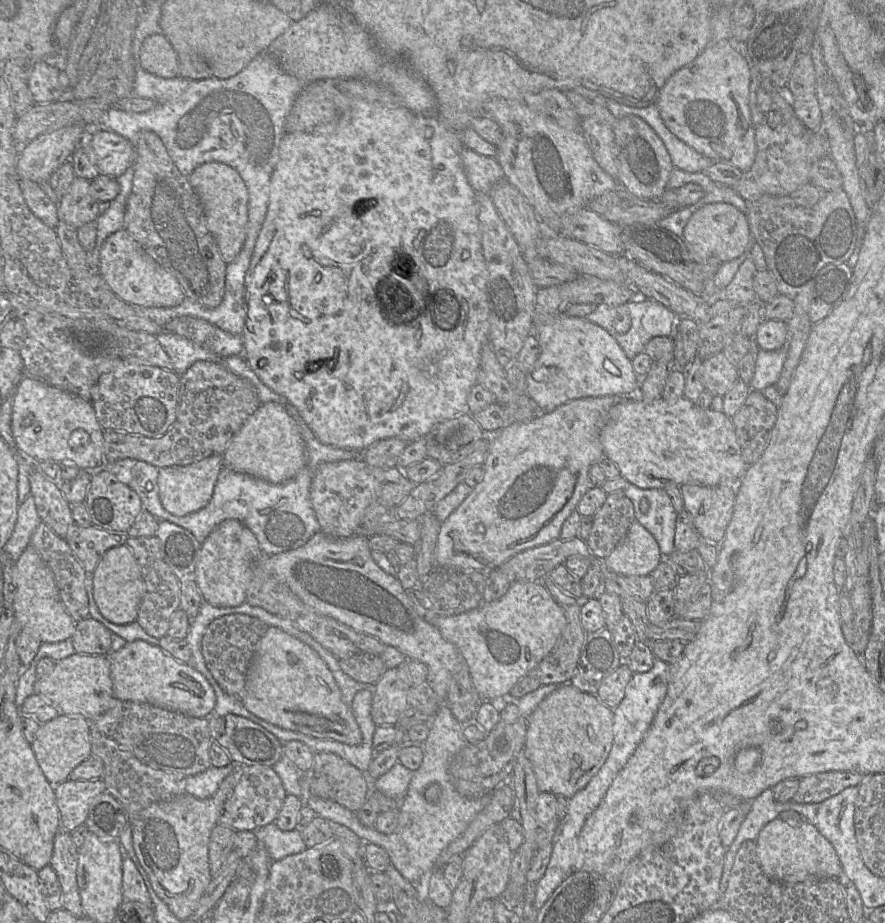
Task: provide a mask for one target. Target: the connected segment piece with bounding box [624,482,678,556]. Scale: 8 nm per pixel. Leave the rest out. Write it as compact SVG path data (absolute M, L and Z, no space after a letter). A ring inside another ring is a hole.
M629 482L624 489L626 496L634 505L636 520L643 525L657 541L663 556L669 556L674 550L677 512L671 498L662 488L639 488ZM643 498L649 501L649 509L642 512L640 502Z

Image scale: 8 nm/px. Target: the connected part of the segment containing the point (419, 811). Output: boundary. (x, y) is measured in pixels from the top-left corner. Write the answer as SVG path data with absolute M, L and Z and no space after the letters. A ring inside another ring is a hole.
M442 703L440 705L437 713L431 718L429 727L429 735L422 744L423 760L417 770L412 771L403 766L400 762L396 762L388 772L380 776L375 781L371 781L371 788L379 791L389 798L401 801L398 827L396 831L391 834L383 834L376 830L375 827L364 826L359 821L355 812L350 811L331 799L324 799L312 795L309 791L309 776L305 775L305 772L302 772L286 755L283 755L281 759L272 766L274 771L280 777L287 795L297 796L302 800L303 806L310 807L317 815L329 821L346 826L364 843L372 843L382 847L389 855L391 864L407 881L416 887L418 890L419 901L429 899L430 878L435 870L442 870L442 868L438 868L438 857L441 852L466 830L469 823L481 810L484 809L491 797L491 793L489 793L478 798L467 798L459 794L452 783L451 776L449 774L449 761L468 743L463 737L464 725L456 720L450 708L447 706L447 703ZM432 783L439 784L442 789L440 800L437 803L429 803L424 797L426 788Z

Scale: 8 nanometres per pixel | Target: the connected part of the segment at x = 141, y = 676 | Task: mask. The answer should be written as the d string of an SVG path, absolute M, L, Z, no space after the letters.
M136 640L107 656L113 692L118 700L150 703L197 718L213 714L216 695L208 680L191 664L176 660L160 646Z

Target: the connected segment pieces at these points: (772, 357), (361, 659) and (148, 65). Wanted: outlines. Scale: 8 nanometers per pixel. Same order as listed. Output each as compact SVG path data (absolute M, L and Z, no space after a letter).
M787 337L785 344L778 350L760 349L758 351L754 375L749 383L751 390L761 391L767 386L775 385L780 377L788 350Z
M372 654L340 659L339 665L342 671L352 679L367 684L376 684L387 670L380 655Z
M163 34L147 37L141 47L140 60L148 72L162 77L174 78L179 75L179 56Z

